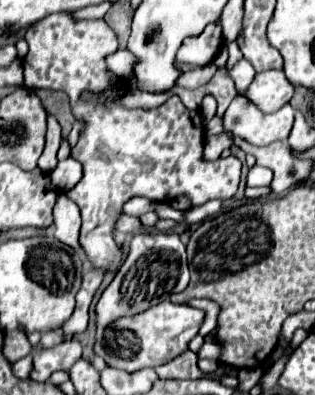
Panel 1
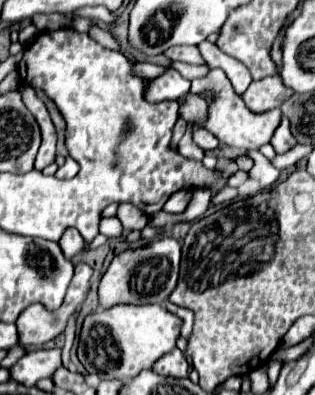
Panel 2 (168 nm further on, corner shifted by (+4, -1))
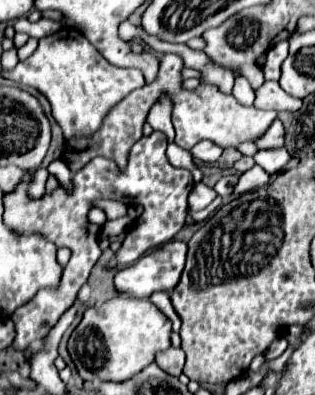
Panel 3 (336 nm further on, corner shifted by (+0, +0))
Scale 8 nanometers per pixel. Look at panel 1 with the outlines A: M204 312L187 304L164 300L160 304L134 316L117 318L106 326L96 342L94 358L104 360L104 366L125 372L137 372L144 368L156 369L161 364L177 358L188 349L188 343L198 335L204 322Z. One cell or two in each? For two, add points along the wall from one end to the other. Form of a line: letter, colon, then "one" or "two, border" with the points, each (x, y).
A: one

